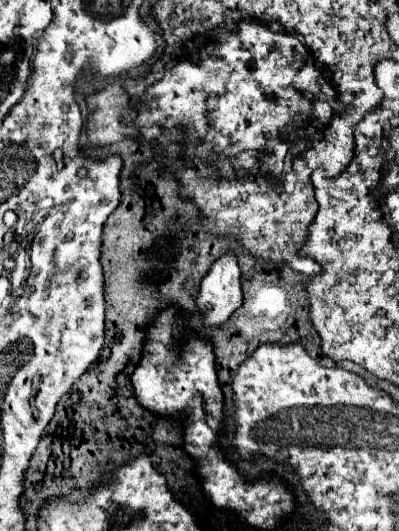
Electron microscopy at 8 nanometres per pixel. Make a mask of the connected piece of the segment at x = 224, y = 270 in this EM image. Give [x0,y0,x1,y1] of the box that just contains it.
[197,251,241,325]

